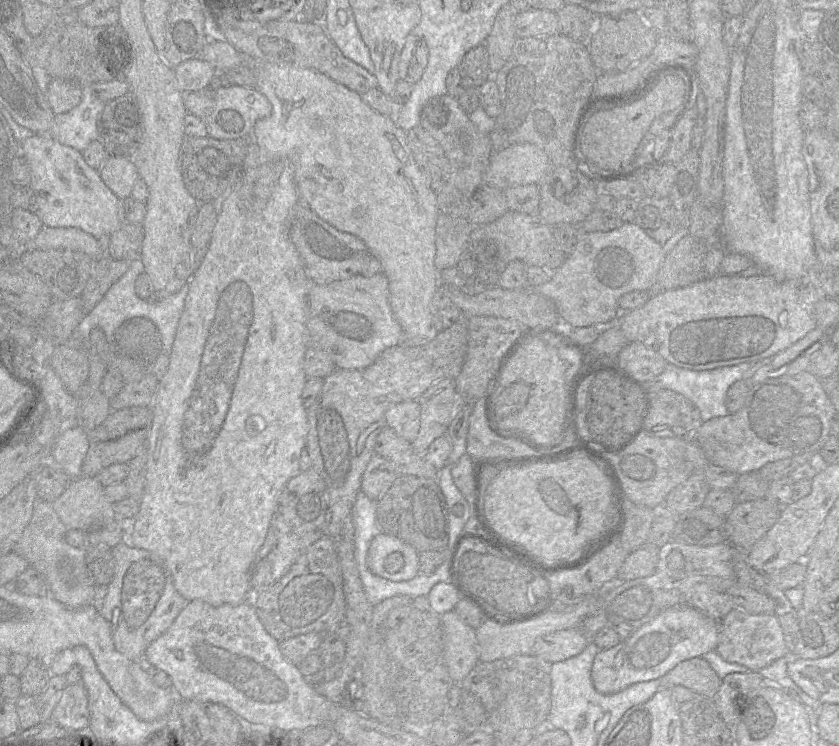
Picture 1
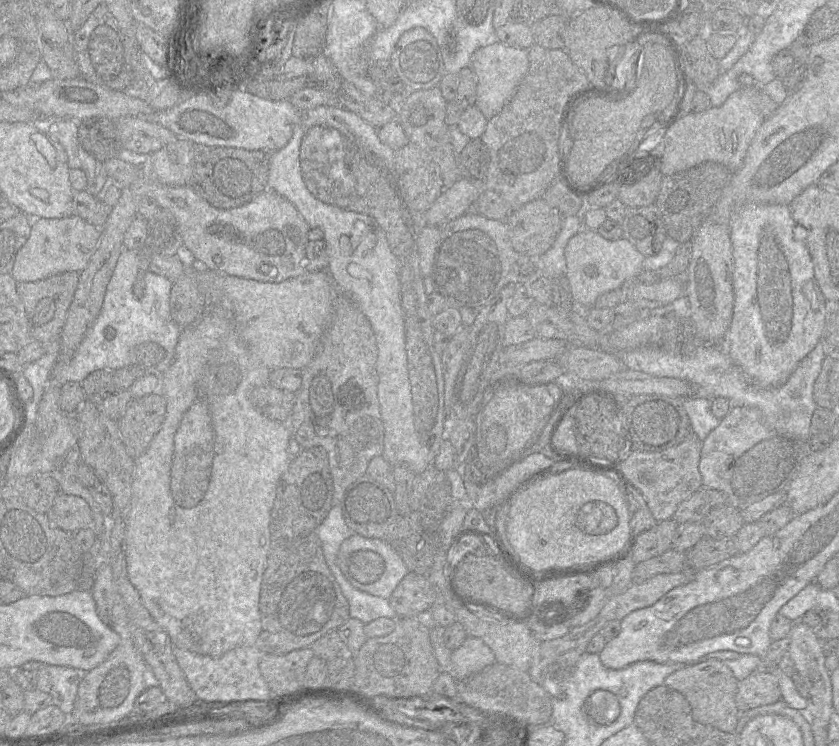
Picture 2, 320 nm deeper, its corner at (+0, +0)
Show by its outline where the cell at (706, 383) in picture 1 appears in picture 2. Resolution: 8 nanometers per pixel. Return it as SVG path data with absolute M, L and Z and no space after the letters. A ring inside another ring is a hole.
M683 397L685 408L691 423L692 431L703 441L715 429L721 419L711 412L711 399L705 397Z

